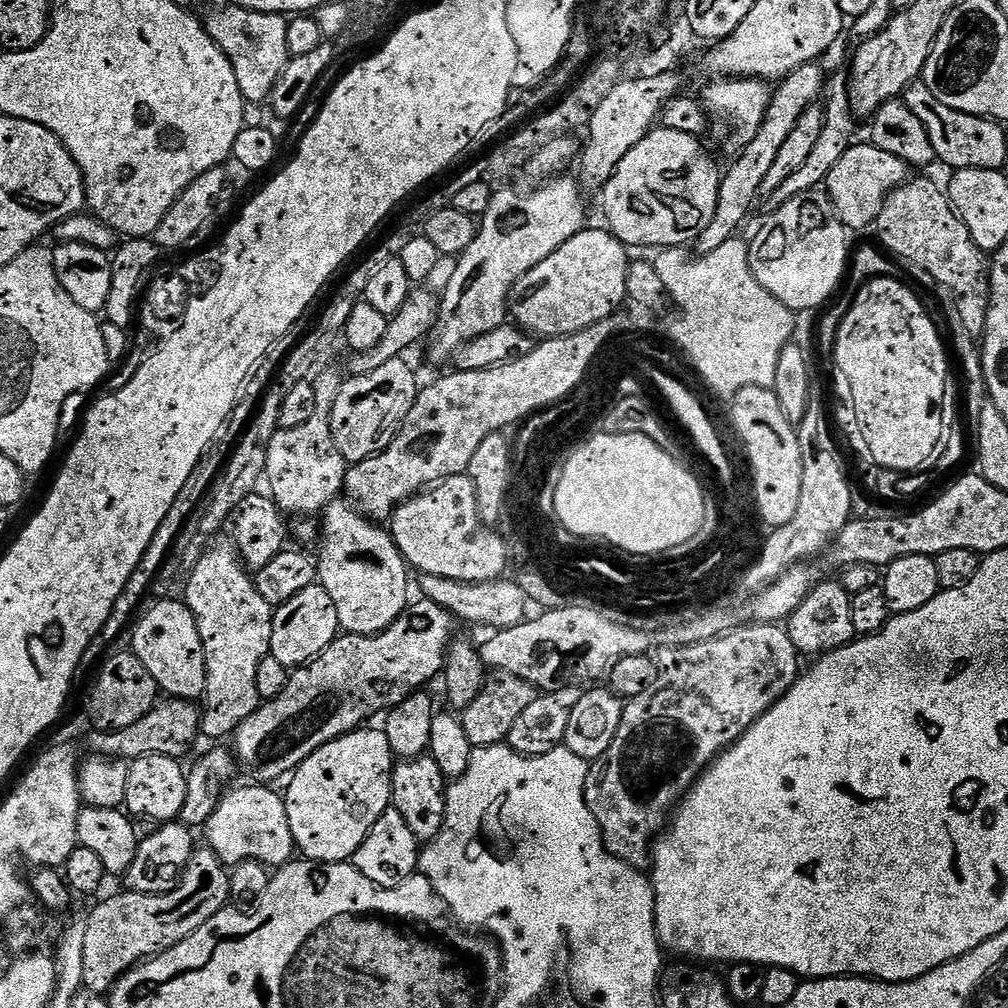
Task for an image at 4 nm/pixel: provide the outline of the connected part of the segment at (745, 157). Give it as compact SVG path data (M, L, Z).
M816 62L798 66L798 70L794 70L775 85L772 102L758 134L747 147L739 151L740 157L729 166L728 172L726 168L720 177L718 210L710 226L706 226L706 230L702 230L700 235L698 241L700 256L709 256L711 252L718 250L718 246L722 246L722 242L733 239L739 233L736 231L743 226L744 219L751 214L752 207L756 204L756 199L764 192L766 174L770 171L774 158L778 158L778 150L782 150L782 145L785 144L786 138L790 138L790 132L794 130L794 126L798 126L798 120L802 118L802 114L806 114L806 110L813 107L819 101L816 99L819 96L821 99L825 91L826 79L824 80L824 72L819 68L820 66Z

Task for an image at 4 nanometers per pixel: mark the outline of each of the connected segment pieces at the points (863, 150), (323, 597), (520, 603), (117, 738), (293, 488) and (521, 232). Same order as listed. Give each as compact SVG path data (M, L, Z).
M870 142L860 143L853 143L846 154L838 158L826 181L826 191L836 205L838 218L853 233L860 232L863 228L871 229L878 214L882 214L888 195L910 179L910 165L902 162L902 158L894 158L894 154L886 154L886 150L878 150L878 146Z
M319 582L306 586L299 594L294 594L290 602L279 605L272 613L272 633L270 634L270 654L282 662L289 670L302 668L314 658L318 658L342 629L338 622L338 610L334 610L334 602L330 594L326 594Z
M421 575L420 588L425 597L442 606L457 621L466 620L470 624L481 624L488 630L513 628L526 618L524 612L530 608L530 603L519 583L514 579L501 578L490 582L458 582L454 578L438 578L437 576Z
M168 698L157 703L134 726L126 726L126 730L117 732L96 732L93 735L93 753L113 758L135 758L138 756L175 756L183 757L183 752L201 735L201 709L193 701Z
M324 372L315 377L316 413L310 422L302 426L280 428L270 438L270 450L266 450L266 488L276 505L285 513L320 514L344 492L344 479L349 465L344 463L338 446L332 437L332 411L340 393L342 376L336 372Z
M561 174L539 186L532 186L529 192L515 192L512 186L504 186L493 191L490 210L479 217L474 242L456 261L454 278L450 278L450 286L442 293L440 301L440 322L431 333L432 352L438 359L451 357L466 342L478 338L478 334L486 334L486 330L494 330L502 326L510 316L510 297L512 287L520 281L538 262L546 262L558 246L570 242L574 234L584 231L584 196L581 185L571 175Z

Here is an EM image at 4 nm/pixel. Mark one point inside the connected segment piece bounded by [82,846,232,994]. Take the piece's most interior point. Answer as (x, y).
(126, 930)

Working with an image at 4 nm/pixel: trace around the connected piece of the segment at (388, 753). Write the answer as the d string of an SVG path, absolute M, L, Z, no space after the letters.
M361 726L337 740L326 742L306 762L291 773L287 781L288 792L283 793L286 818L290 822L290 834L294 838L299 855L305 860L317 860L319 864L343 864L351 861L353 854L362 846L366 834L382 818L392 803L392 769L394 757L390 742L379 727Z

